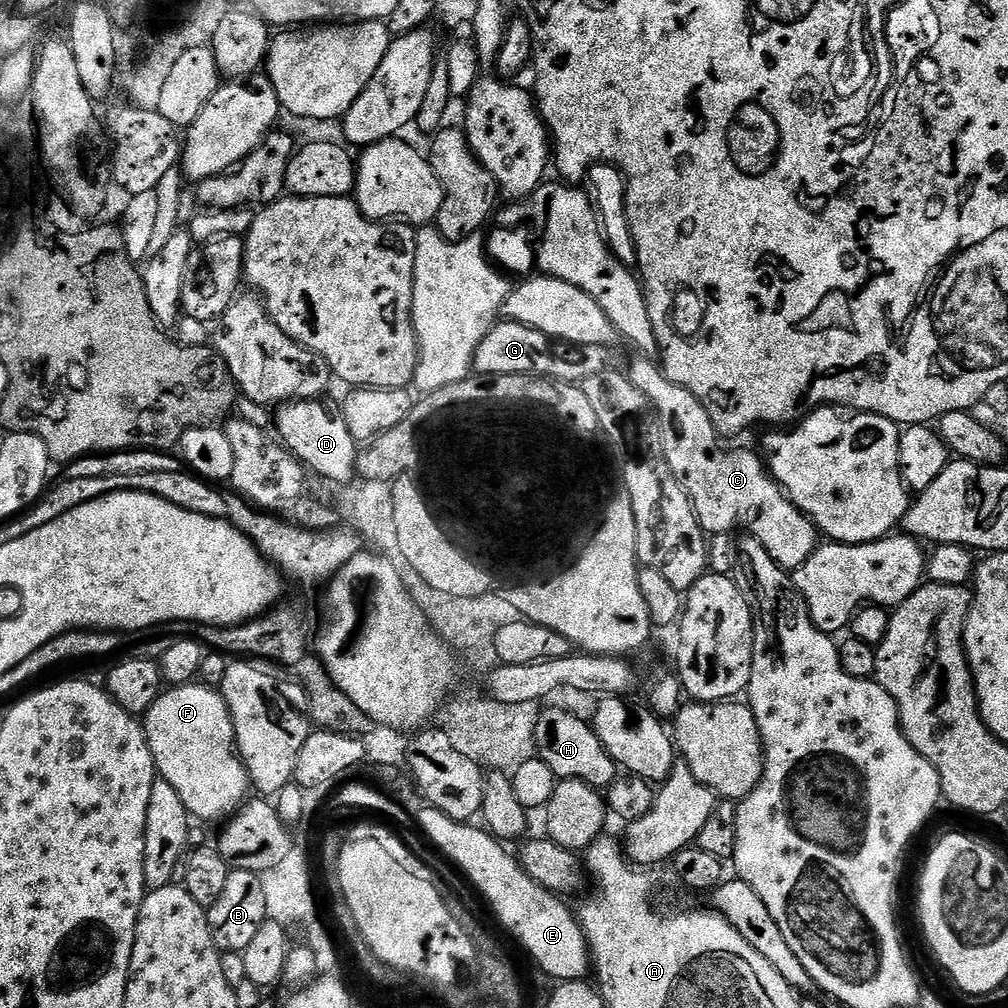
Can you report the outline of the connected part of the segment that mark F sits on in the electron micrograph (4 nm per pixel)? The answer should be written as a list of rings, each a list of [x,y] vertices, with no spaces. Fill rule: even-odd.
[[[203,682],[169,687],[160,693],[154,706],[150,706],[150,710],[144,713],[142,723],[159,779],[174,786],[174,791],[178,793],[178,798],[182,798],[182,806],[186,806],[189,817],[224,822],[236,815],[236,811],[249,799],[250,781],[244,763],[240,760],[240,753],[236,751],[236,735],[230,710],[215,687]]]

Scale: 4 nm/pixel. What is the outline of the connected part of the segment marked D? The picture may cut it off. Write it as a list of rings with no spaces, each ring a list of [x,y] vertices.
[[[323,399],[314,400],[293,400],[291,404],[285,404],[279,409],[276,416],[276,428],[280,431],[279,439],[285,448],[304,465],[305,469],[317,472],[320,476],[328,476],[336,483],[336,486],[351,485],[358,472],[356,454],[358,451],[358,441],[352,437],[350,430],[346,426],[343,415],[332,408],[324,405]]]

